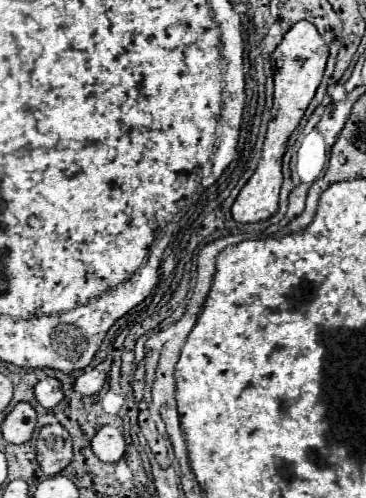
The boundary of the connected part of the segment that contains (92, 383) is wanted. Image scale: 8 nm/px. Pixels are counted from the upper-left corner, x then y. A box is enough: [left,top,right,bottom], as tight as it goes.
[74,369,106,397]

